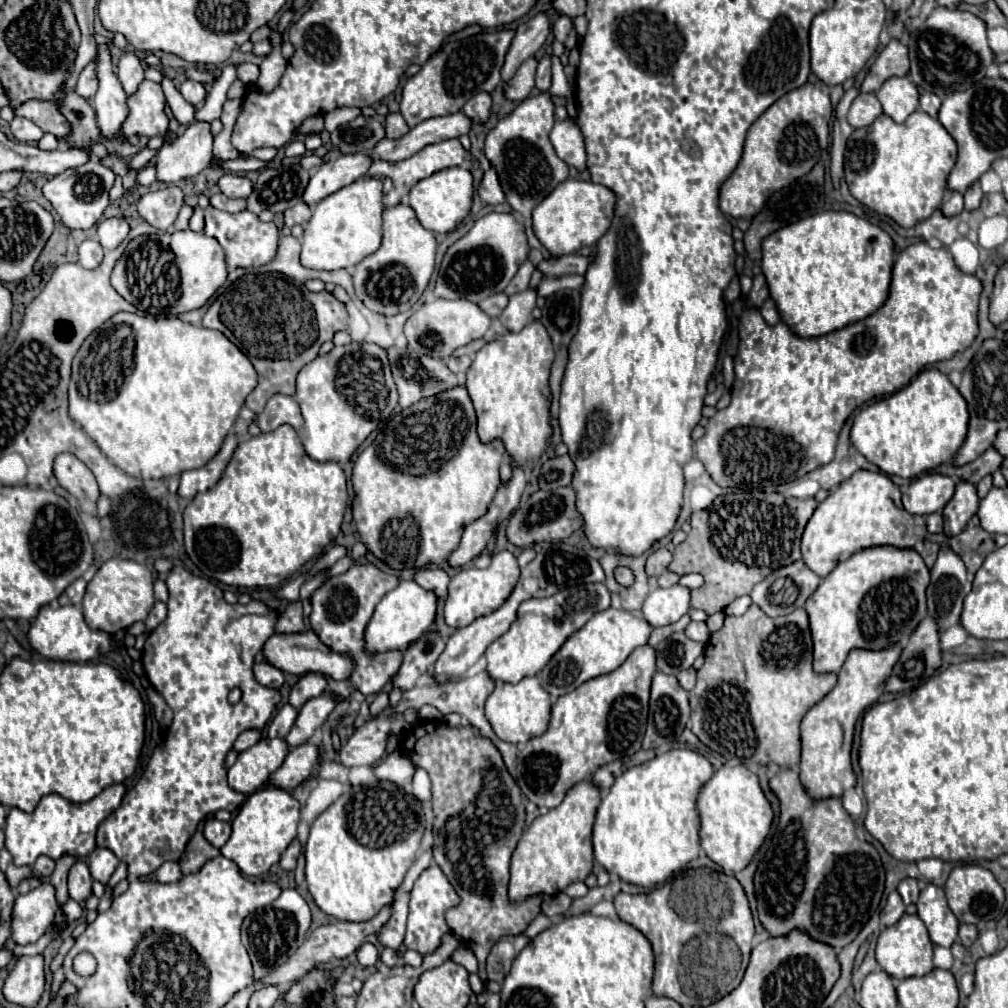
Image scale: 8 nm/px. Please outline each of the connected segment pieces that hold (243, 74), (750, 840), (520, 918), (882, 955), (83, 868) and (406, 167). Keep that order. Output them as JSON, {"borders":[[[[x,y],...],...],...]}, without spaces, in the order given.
{"borders":[[[[238,64],[238,78],[246,84],[246,86],[252,86],[256,84],[260,76],[260,68],[256,64]]],[[[724,764],[720,770],[716,770],[714,776],[700,788],[696,808],[700,816],[700,846],[706,856],[726,872],[740,872],[746,868],[770,832],[774,818],[774,812],[760,790],[756,774],[742,764]]],[[[422,720],[408,730],[402,748],[408,752],[414,768],[424,768],[430,774],[436,816],[432,830],[434,860],[462,898],[456,908],[446,912],[446,922],[450,930],[462,936],[470,950],[474,944],[476,950],[472,952],[480,962],[480,978],[486,982],[484,964],[490,948],[502,936],[518,936],[540,914],[540,896],[520,904],[510,904],[506,898],[510,854],[522,836],[526,820],[520,788],[508,774],[492,740],[486,740],[470,724],[452,728]]],[[[904,914],[902,920],[898,920],[898,924],[886,928],[878,936],[876,960],[896,980],[904,980],[904,978],[910,978],[910,976],[924,976],[926,972],[930,972],[934,968],[932,948],[934,948],[934,944],[930,942],[930,936],[928,936],[922,920],[918,916]]],[[[76,860],[76,864],[70,868],[68,874],[68,892],[70,898],[78,904],[84,904],[84,900],[92,894],[92,876],[88,870],[88,864],[84,860]]],[[[442,140],[442,142],[438,142],[438,144],[430,144],[430,146],[422,148],[418,154],[414,154],[412,158],[402,160],[402,162],[374,160],[374,162],[370,164],[370,168],[368,168],[368,176],[375,178],[392,178],[394,190],[390,190],[390,192],[384,196],[384,206],[390,208],[390,206],[400,204],[402,196],[406,196],[406,194],[410,192],[410,188],[412,188],[416,182],[428,178],[430,174],[434,174],[434,172],[438,172],[438,170],[450,168],[450,166],[460,166],[460,164],[464,162],[466,154],[468,154],[468,152],[462,148],[460,140]]]]}

